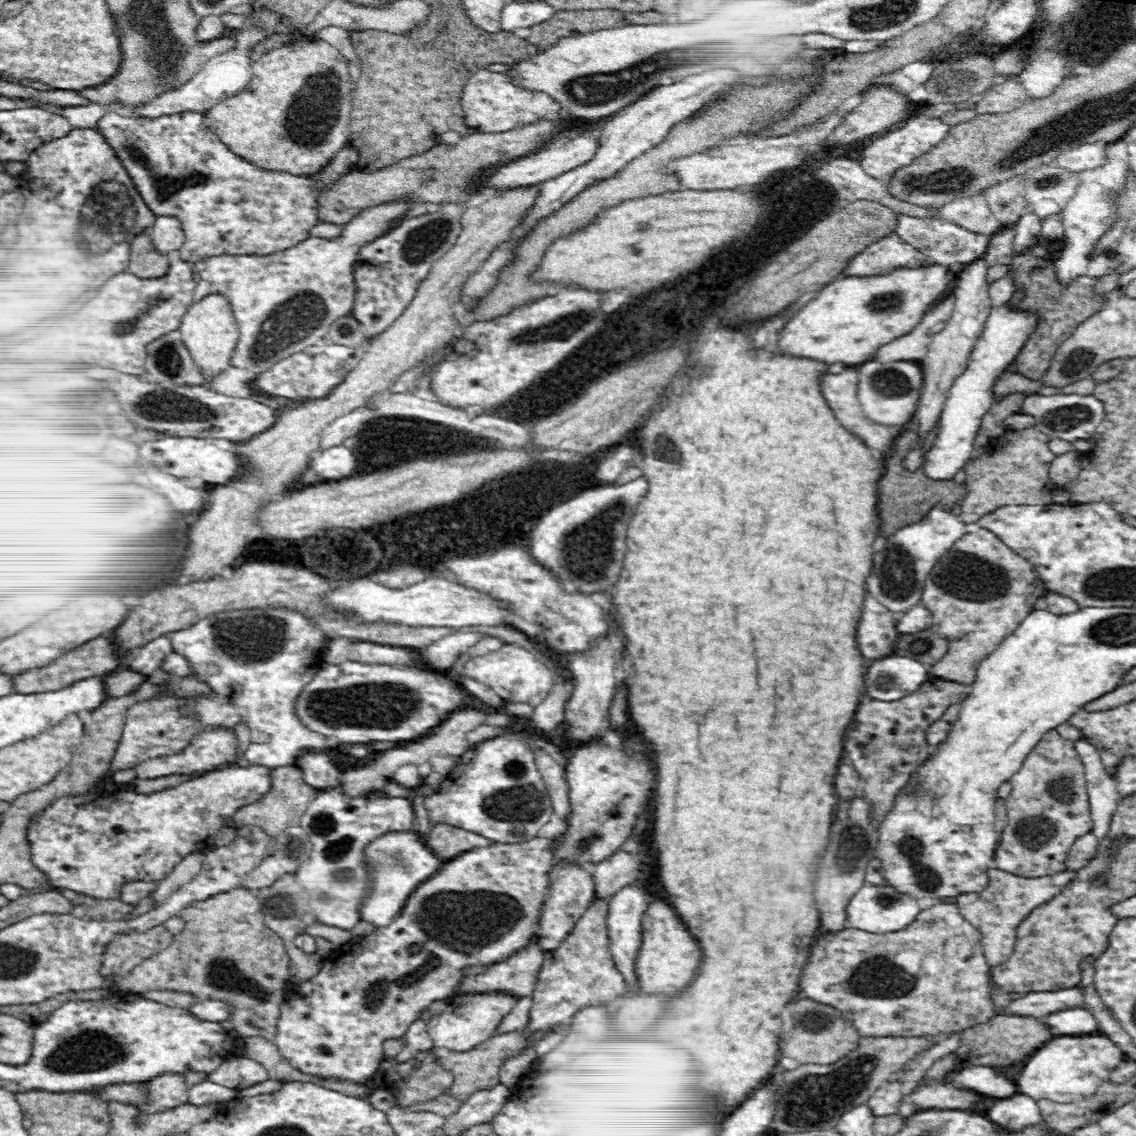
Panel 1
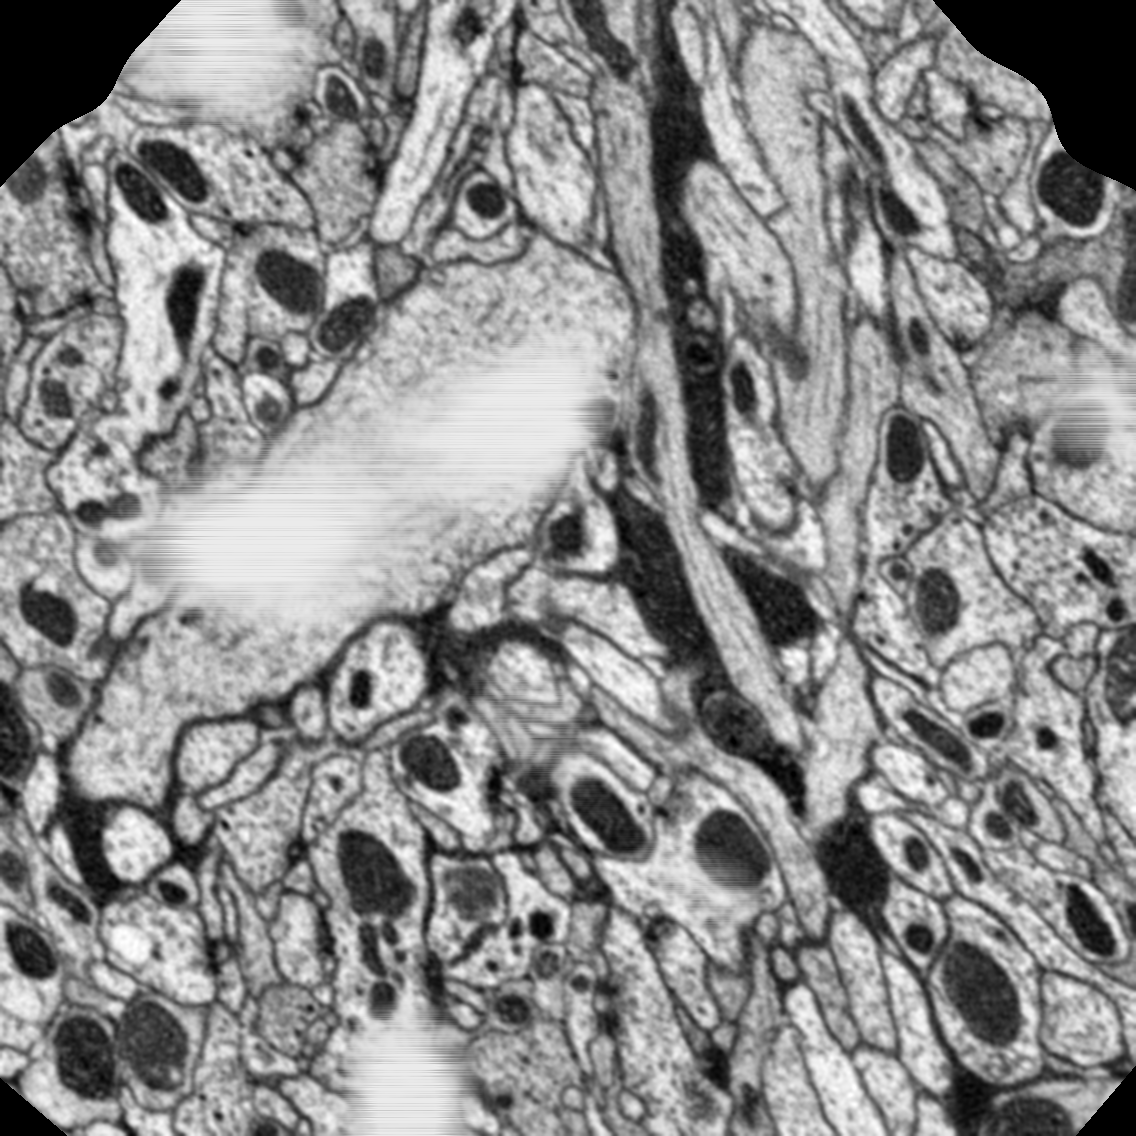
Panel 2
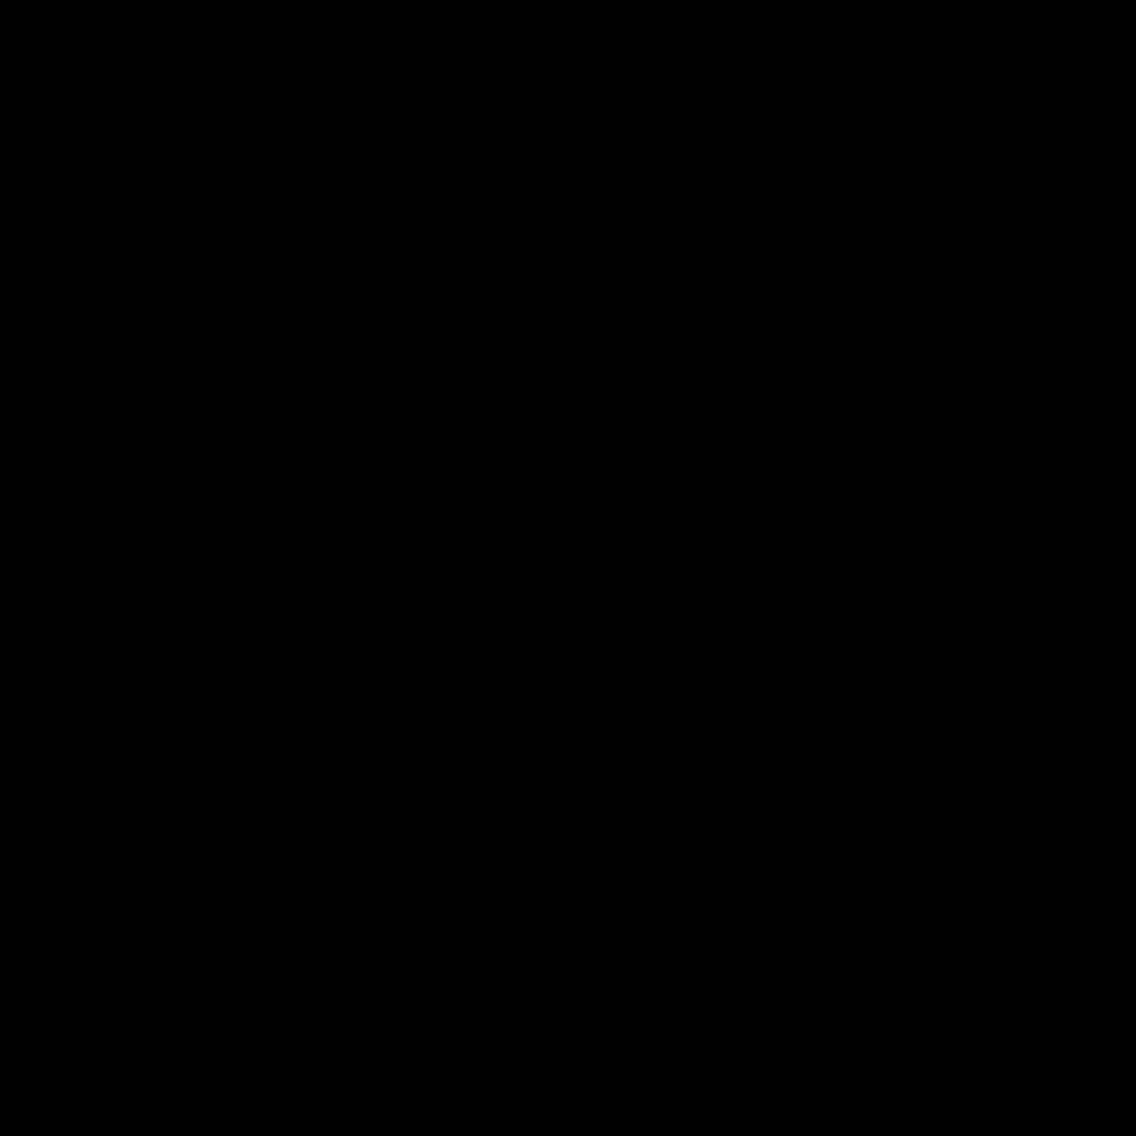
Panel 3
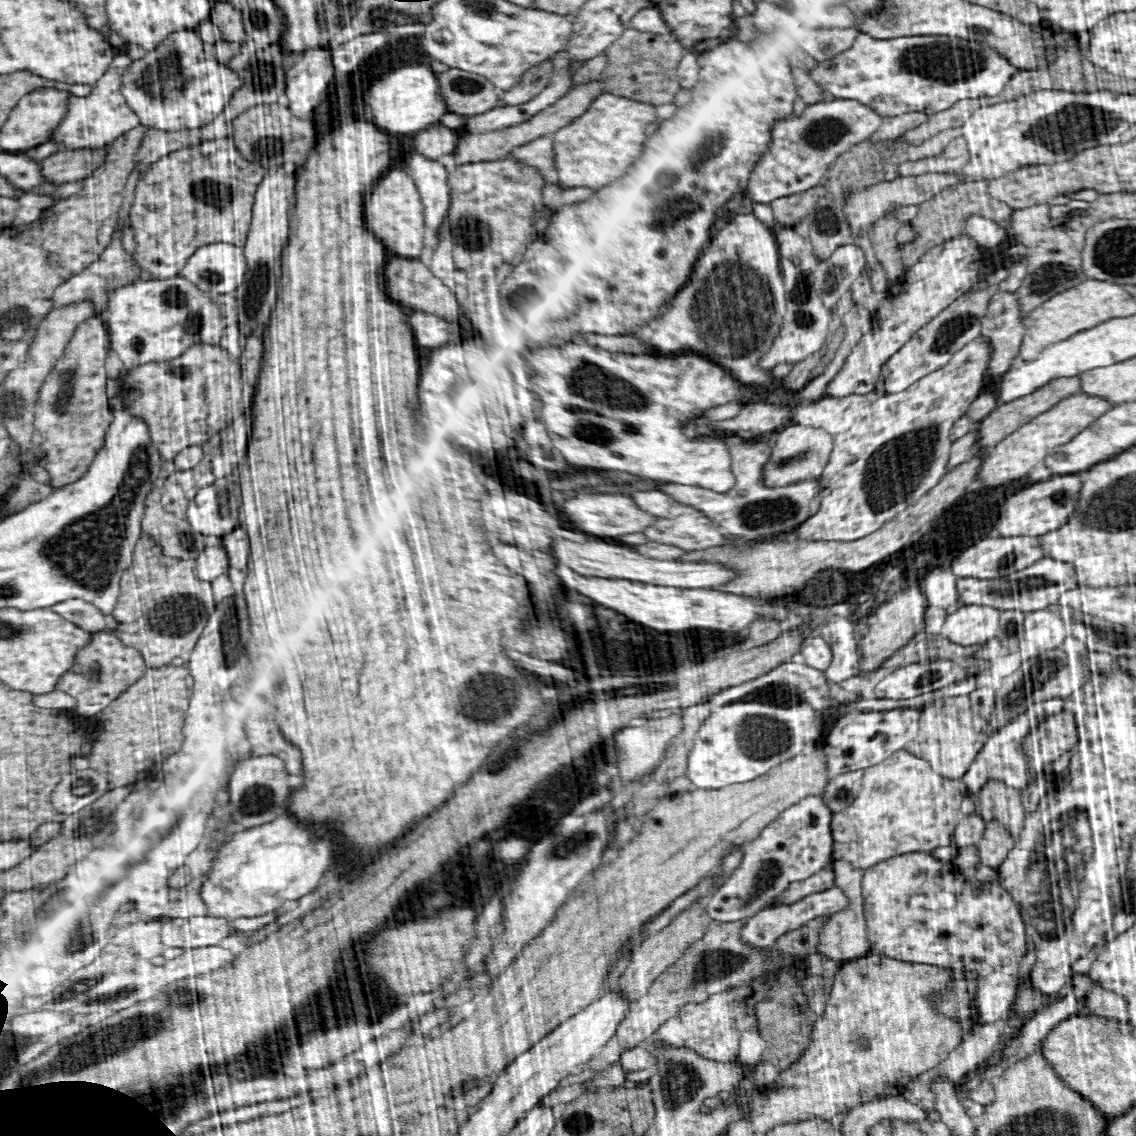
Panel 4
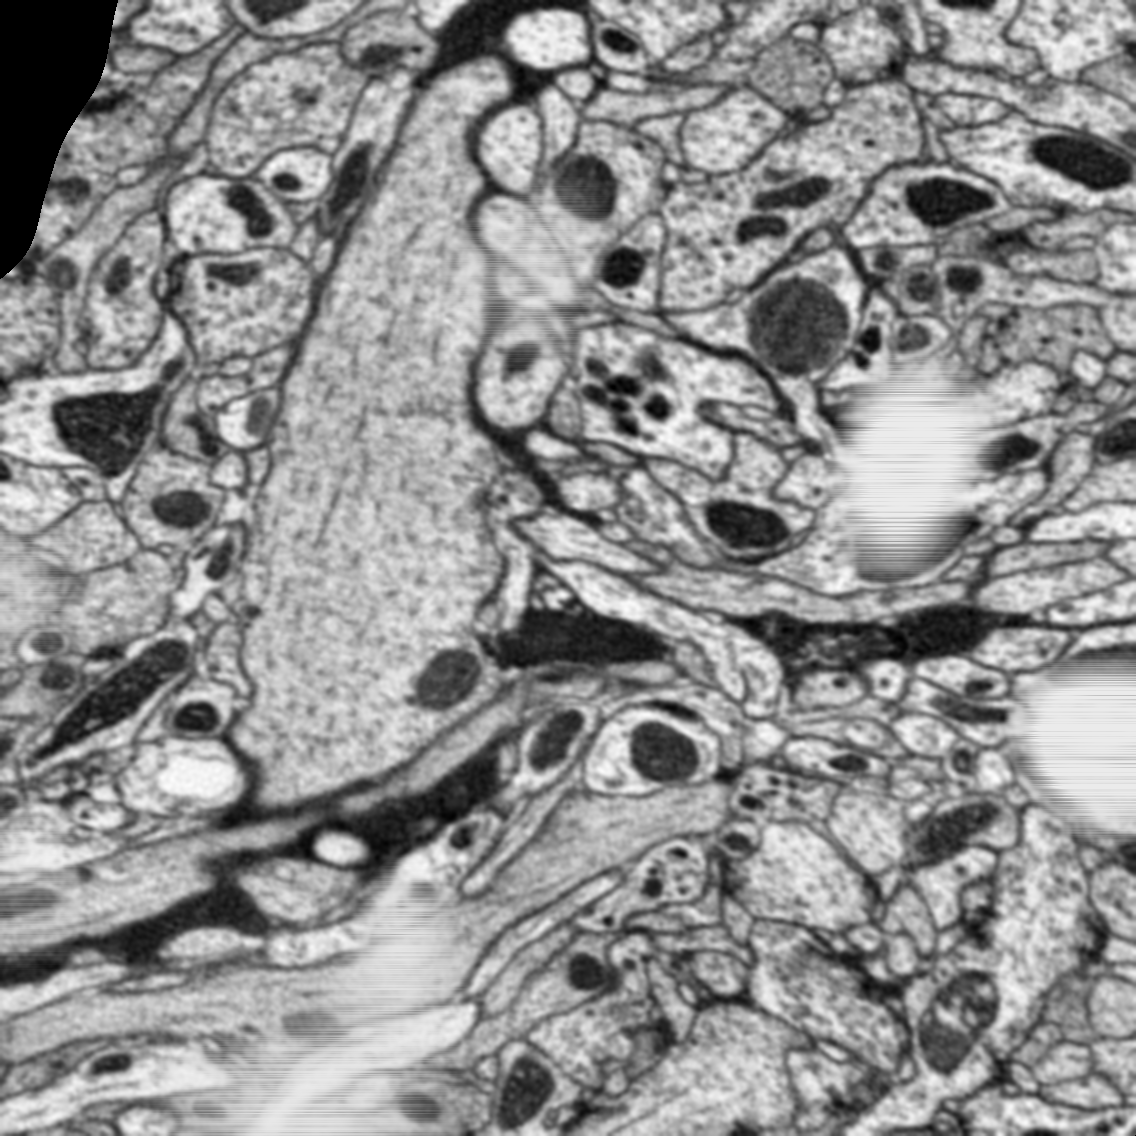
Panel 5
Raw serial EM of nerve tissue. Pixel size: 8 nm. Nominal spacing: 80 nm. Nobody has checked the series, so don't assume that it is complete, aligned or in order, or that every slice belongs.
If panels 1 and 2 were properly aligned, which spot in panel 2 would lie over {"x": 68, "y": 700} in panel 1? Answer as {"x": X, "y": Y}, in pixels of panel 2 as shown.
{"x": 809, "y": 1025}

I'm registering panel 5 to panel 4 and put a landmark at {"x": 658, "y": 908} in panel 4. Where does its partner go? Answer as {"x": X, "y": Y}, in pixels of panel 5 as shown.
{"x": 543, "y": 909}

